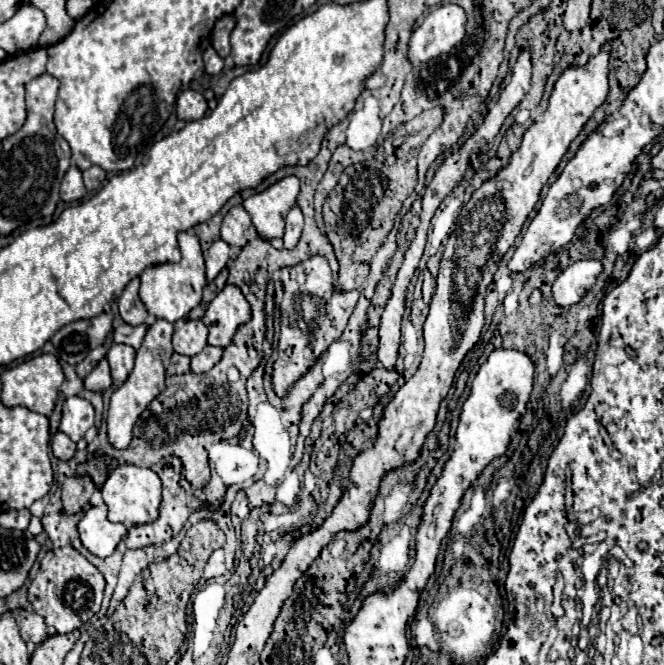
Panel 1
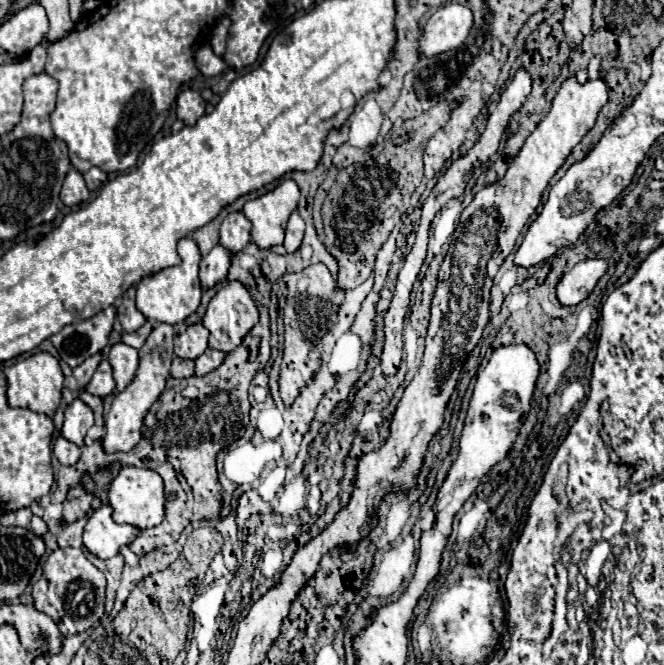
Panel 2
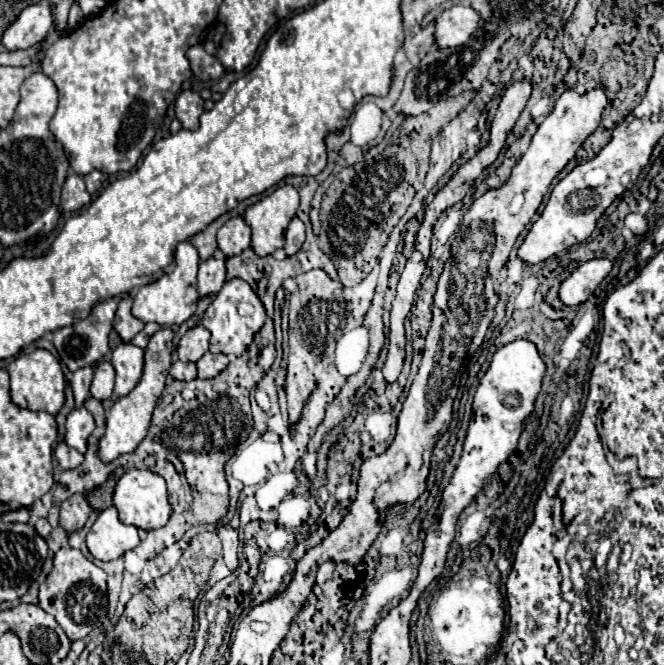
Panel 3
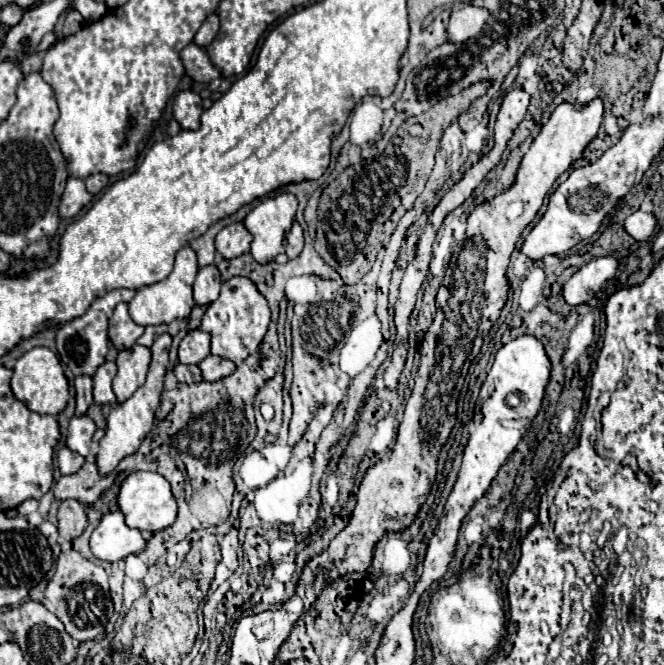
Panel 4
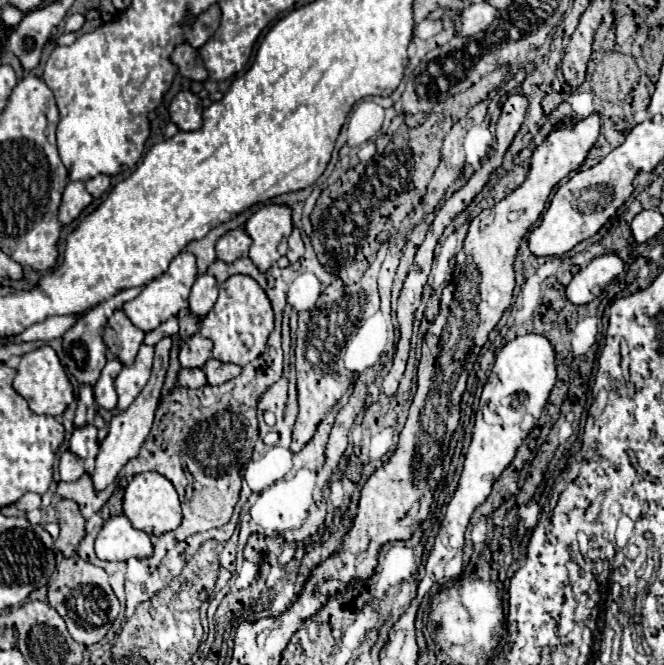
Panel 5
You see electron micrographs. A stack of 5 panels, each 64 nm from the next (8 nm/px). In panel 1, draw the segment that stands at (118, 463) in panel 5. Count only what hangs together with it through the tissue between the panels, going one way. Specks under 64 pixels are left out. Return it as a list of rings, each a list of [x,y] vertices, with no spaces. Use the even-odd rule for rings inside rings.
[[[156,318],[156,322],[152,326],[148,326],[148,332],[142,340],[142,346],[136,350],[136,362],[134,368],[128,376],[128,380],[118,386],[110,398],[110,406],[108,406],[108,440],[114,448],[126,448],[132,440],[132,428],[138,420],[138,416],[142,414],[142,410],[166,388],[164,386],[164,372],[166,366],[170,364],[170,356],[172,356],[172,332],[174,326],[166,320]]]

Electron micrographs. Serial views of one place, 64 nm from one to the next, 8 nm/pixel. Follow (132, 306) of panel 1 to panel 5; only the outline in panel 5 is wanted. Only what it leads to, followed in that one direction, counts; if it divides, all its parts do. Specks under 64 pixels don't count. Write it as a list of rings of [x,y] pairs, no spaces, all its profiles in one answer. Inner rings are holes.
[[[118,308],[110,318],[108,318],[108,328],[104,332],[104,342],[112,350],[112,354],[118,356],[122,364],[134,362],[134,356],[144,340],[144,332],[136,328],[128,316],[124,316],[124,310]]]

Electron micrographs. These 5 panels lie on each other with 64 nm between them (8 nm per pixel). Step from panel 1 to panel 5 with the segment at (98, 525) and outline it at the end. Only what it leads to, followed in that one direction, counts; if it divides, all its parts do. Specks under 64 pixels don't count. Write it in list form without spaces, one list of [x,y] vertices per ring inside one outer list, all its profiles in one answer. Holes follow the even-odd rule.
[[[118,514],[104,522],[102,530],[96,536],[94,552],[100,560],[122,562],[132,556],[136,558],[150,556],[152,542],[146,532],[132,528],[130,520],[124,514]]]

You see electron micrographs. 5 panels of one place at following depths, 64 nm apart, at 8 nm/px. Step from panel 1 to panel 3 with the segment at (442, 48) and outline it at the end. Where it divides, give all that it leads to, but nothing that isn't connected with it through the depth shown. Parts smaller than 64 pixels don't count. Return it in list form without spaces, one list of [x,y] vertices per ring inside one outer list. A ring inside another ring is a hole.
[[[450,6],[434,20],[434,46],[454,48],[462,46],[478,26],[478,14],[470,6]]]

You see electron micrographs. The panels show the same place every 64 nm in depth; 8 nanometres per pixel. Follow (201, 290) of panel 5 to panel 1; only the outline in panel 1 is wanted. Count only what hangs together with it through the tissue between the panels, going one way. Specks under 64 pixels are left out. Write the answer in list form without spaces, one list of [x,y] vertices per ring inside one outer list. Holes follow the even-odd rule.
[[[218,238],[206,252],[204,260],[206,260],[206,278],[208,280],[214,280],[218,276],[218,272],[228,264],[228,258],[230,258],[230,246]]]

